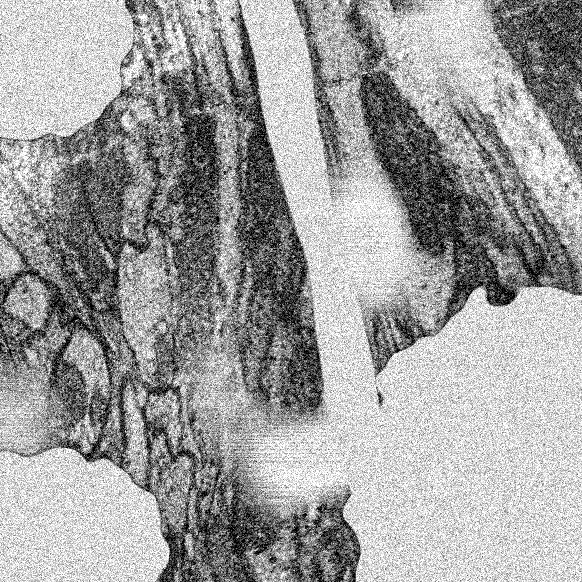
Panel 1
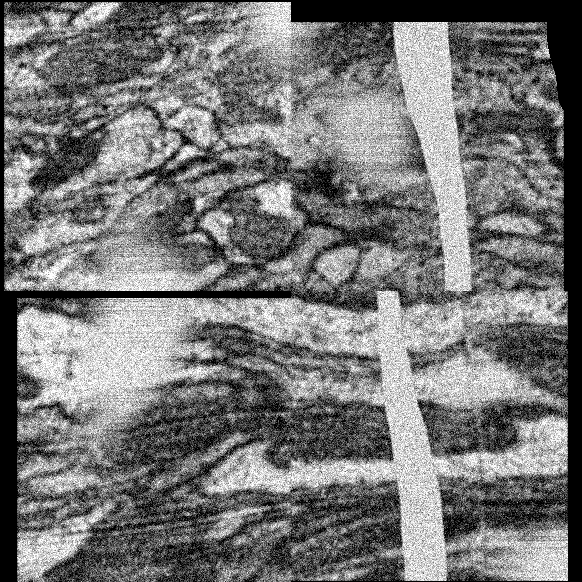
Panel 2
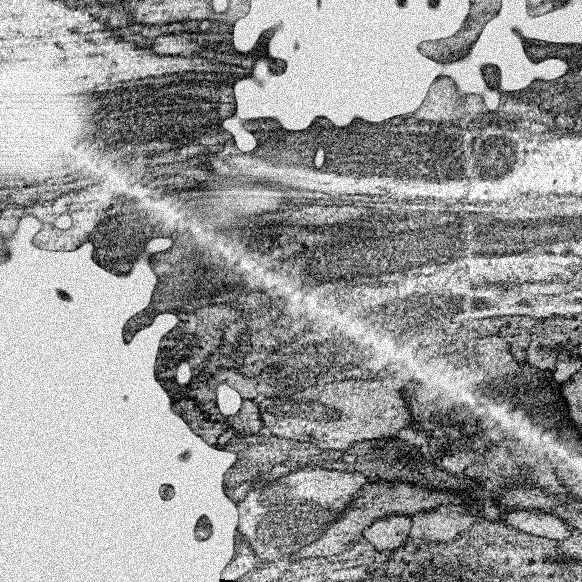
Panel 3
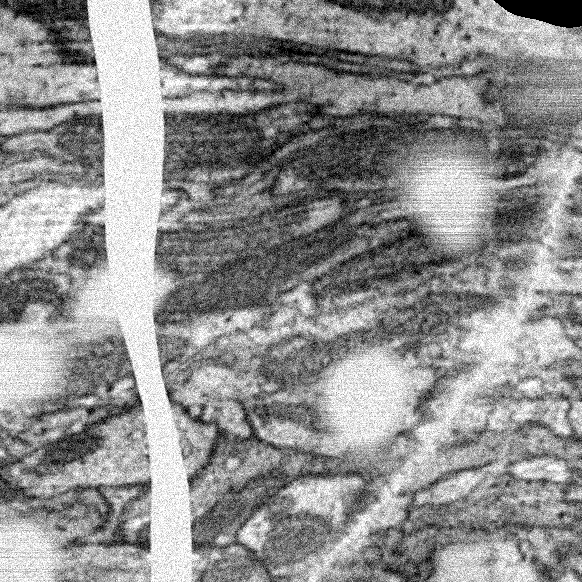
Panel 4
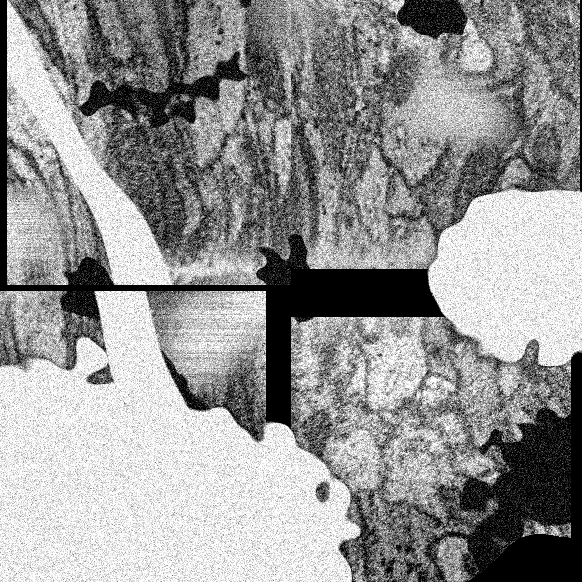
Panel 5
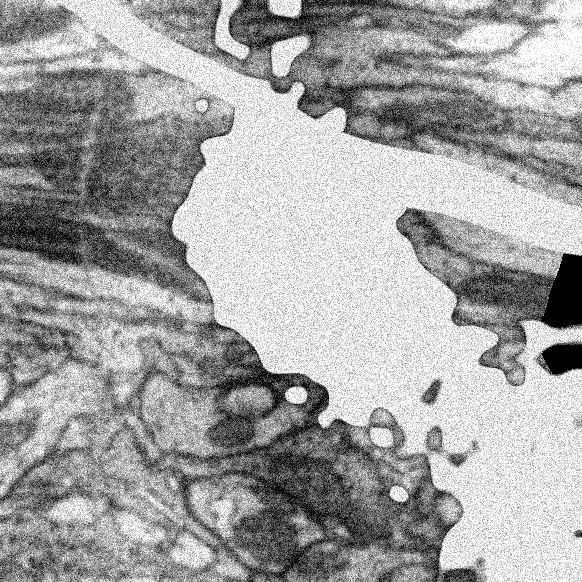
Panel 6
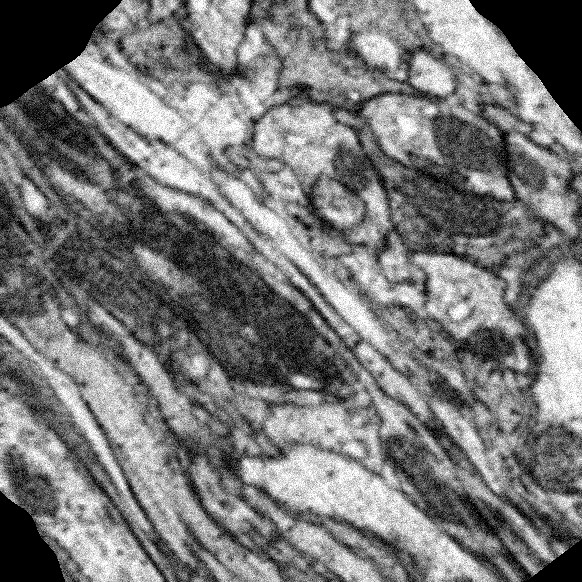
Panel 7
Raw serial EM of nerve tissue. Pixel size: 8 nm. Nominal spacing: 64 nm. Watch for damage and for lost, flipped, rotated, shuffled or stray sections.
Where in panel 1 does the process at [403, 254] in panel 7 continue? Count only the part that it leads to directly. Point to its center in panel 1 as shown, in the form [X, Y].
[165, 410]

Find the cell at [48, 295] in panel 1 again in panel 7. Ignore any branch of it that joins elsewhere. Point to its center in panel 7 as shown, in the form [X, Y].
[427, 73]

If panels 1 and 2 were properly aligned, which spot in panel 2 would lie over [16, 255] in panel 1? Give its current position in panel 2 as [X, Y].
[375, 250]

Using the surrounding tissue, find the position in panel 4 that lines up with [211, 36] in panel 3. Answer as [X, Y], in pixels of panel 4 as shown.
[250, 55]

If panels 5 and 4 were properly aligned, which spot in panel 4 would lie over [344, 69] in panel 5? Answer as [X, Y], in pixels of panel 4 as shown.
[69, 392]

